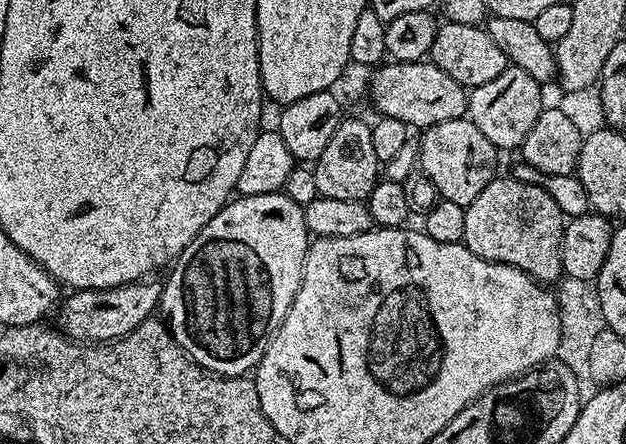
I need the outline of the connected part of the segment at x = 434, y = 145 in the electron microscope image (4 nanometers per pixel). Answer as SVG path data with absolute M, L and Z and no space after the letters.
M462 117L430 125L419 137L418 168L431 180L433 187L437 187L442 200L464 207L473 203L473 199L477 199L477 195L481 195L481 191L495 180L499 157L500 150L477 131L471 120Z

